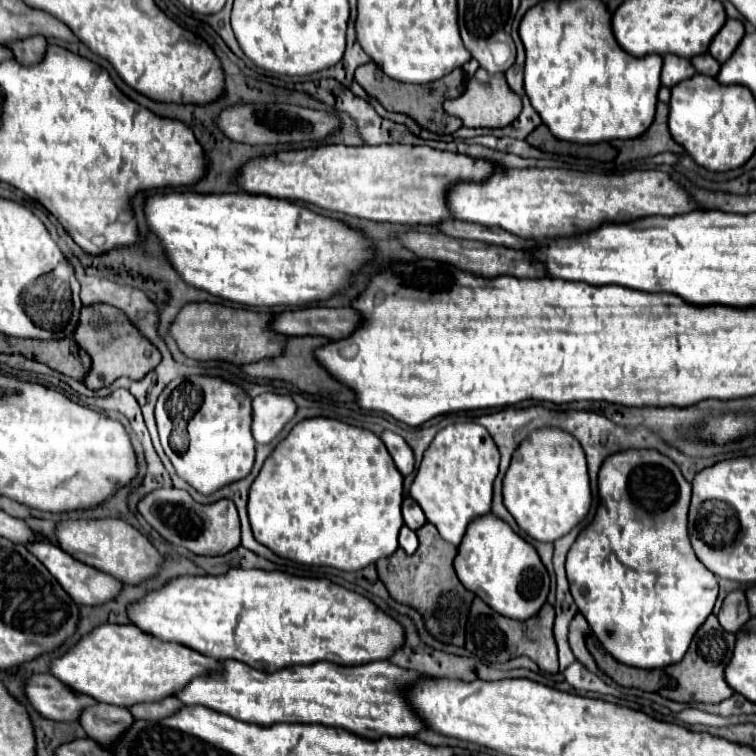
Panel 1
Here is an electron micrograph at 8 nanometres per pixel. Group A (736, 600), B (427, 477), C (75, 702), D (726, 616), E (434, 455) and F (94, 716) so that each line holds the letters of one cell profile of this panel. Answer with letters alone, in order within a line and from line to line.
A D
B E
C
F

